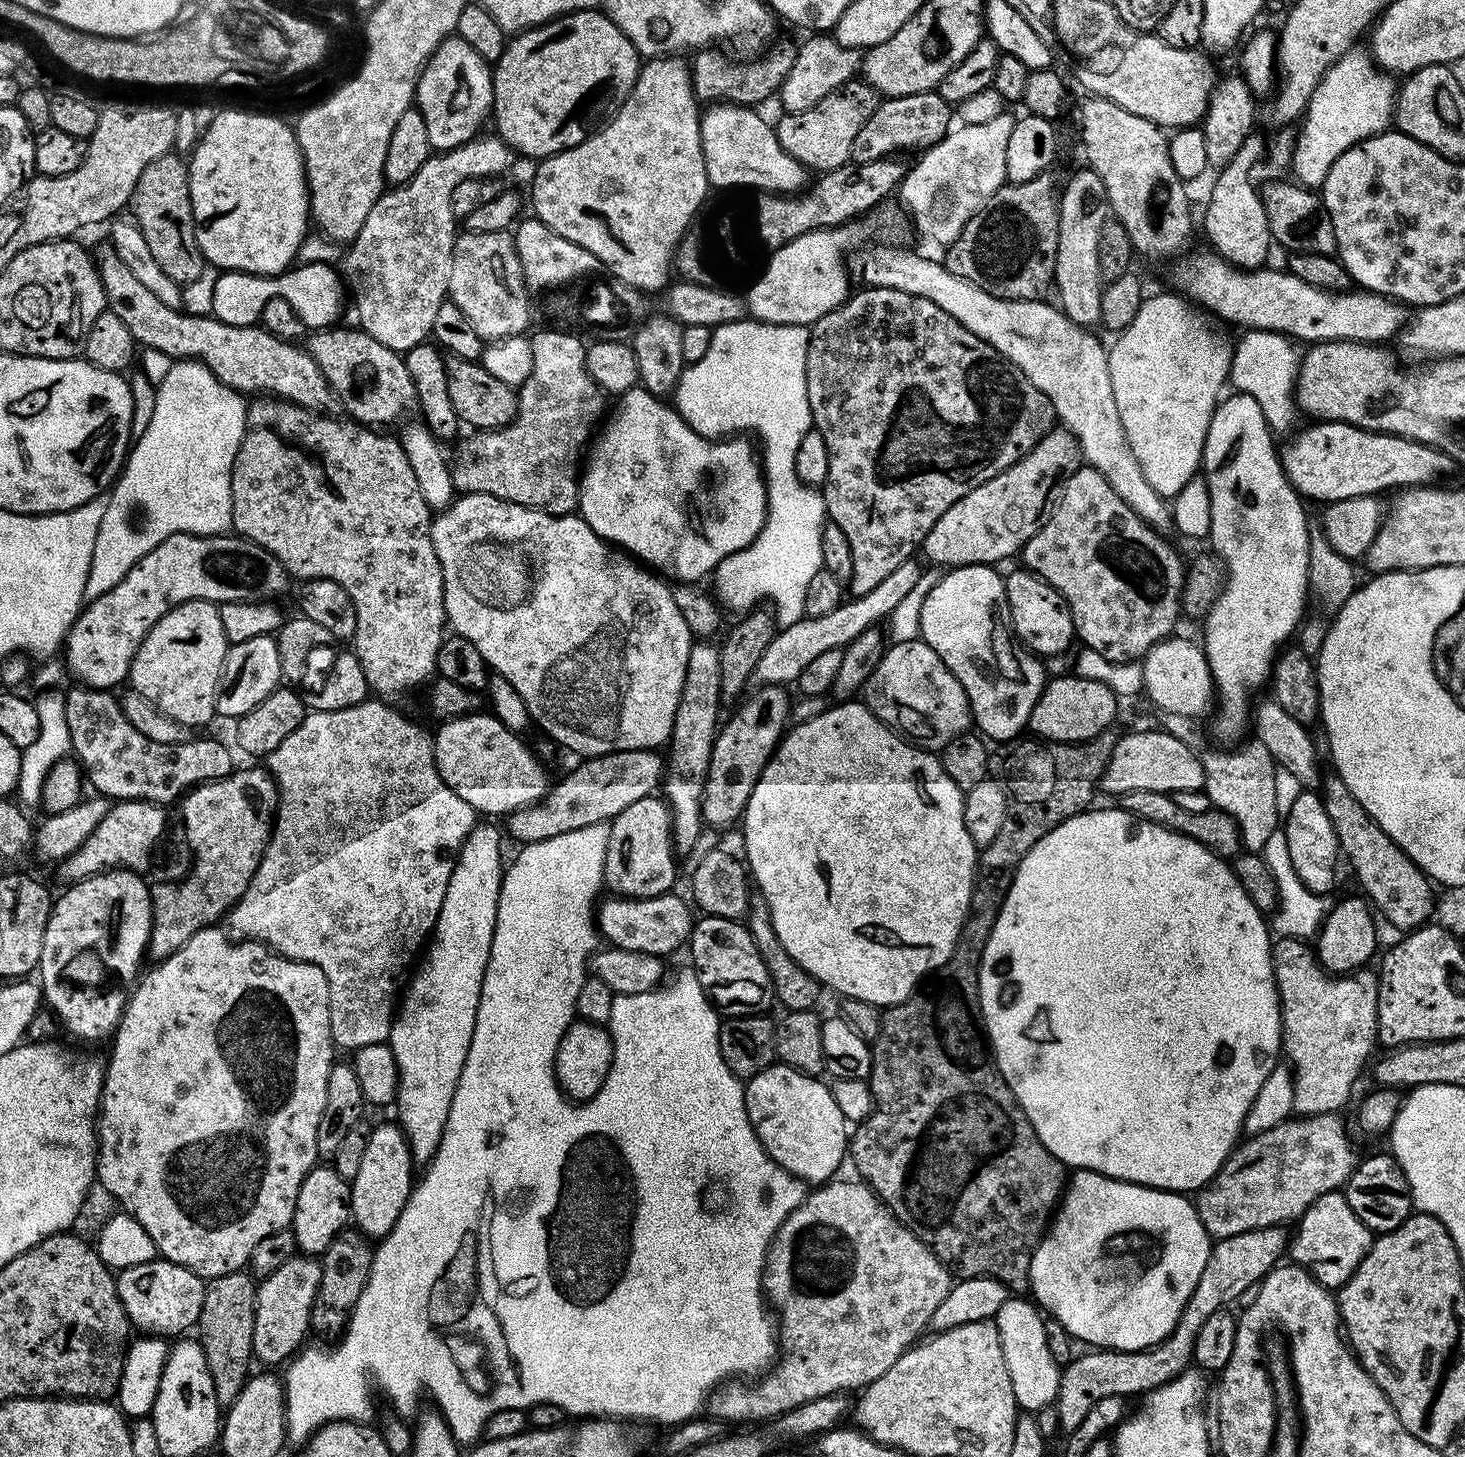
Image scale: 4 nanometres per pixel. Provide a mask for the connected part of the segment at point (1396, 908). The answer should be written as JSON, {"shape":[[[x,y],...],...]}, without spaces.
{"shape":[[[1329,774],[1323,777],[1322,797],[1330,824],[1337,834],[1339,851],[1345,861],[1348,859],[1348,864],[1360,883],[1359,891],[1367,897],[1371,907],[1381,917],[1384,915],[1394,927],[1401,928],[1401,933],[1407,934],[1413,928],[1423,928],[1437,911],[1437,897],[1432,897],[1433,881],[1392,841],[1390,834],[1386,834],[1382,826],[1368,817],[1358,798],[1350,794],[1346,782],[1342,782],[1340,776]]]}

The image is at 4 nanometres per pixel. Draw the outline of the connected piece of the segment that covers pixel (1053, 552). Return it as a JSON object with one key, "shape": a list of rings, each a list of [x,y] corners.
{"shape":[[[1081,466],[1075,474],[1064,484],[1064,491],[1060,494],[1060,499],[1056,501],[1056,507],[1048,521],[1038,530],[1038,534],[1034,534],[1034,538],[1030,538],[1024,543],[1022,549],[1022,557],[1024,556],[1023,567],[1027,571],[1033,572],[1034,575],[1042,577],[1050,586],[1054,586],[1054,590],[1058,590],[1058,594],[1062,594],[1062,598],[1066,602],[1066,606],[1072,615],[1072,621],[1076,627],[1076,636],[1080,640],[1084,648],[1097,651],[1102,654],[1103,658],[1109,660],[1110,663],[1130,663],[1132,661],[1143,661],[1144,656],[1154,645],[1160,640],[1167,640],[1169,636],[1177,631],[1176,619],[1181,619],[1182,609],[1180,606],[1180,595],[1184,589],[1184,570],[1185,561],[1180,561],[1178,553],[1172,549],[1172,544],[1155,528],[1151,528],[1144,519],[1134,510],[1130,510],[1130,506],[1126,506],[1126,502],[1122,502],[1122,498],[1118,498],[1118,494],[1114,494],[1114,490],[1106,482],[1106,478],[1102,478],[1102,474],[1098,474],[1096,468]]]}

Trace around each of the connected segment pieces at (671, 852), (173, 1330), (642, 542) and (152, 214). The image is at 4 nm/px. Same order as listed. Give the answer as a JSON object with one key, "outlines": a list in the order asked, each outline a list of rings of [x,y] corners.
{"outlines":[[[[648,795],[631,803],[608,824],[610,838],[606,846],[603,887],[609,893],[623,896],[629,900],[645,900],[655,896],[667,896],[676,884],[676,859],[678,853],[672,845],[672,811],[667,800],[659,795]]],[[[163,1258],[119,1269],[116,1276],[118,1298],[126,1310],[129,1325],[133,1329],[141,1328],[141,1333],[161,1338],[179,1337],[187,1333],[184,1332],[187,1328],[195,1329],[199,1325],[205,1287],[205,1277]]],[[[637,386],[631,388],[630,390],[626,390],[620,397],[620,405],[616,408],[616,413],[612,416],[612,421],[609,422],[608,425],[605,423],[603,427],[599,429],[598,435],[595,437],[594,443],[591,445],[592,453],[587,453],[586,456],[586,463],[583,465],[582,468],[582,475],[579,477],[580,482],[580,503],[578,505],[578,512],[579,515],[582,517],[584,521],[588,523],[588,525],[593,528],[595,532],[602,537],[603,540],[611,542],[613,545],[619,546],[623,551],[631,554],[637,561],[643,562],[649,569],[655,570],[657,573],[663,574],[665,577],[673,576],[673,581],[676,582],[700,582],[700,579],[703,578],[704,575],[715,573],[716,568],[726,559],[727,556],[730,554],[734,554],[738,550],[742,550],[743,548],[749,548],[750,545],[756,540],[756,536],[762,530],[762,526],[764,525],[764,517],[768,515],[768,489],[764,487],[764,474],[762,471],[762,460],[761,457],[758,455],[757,449],[754,447],[752,449],[752,444],[750,441],[751,439],[748,438],[709,438],[707,436],[699,436],[698,433],[688,425],[686,421],[680,416],[679,412],[676,411],[675,407],[669,406],[668,408],[666,405],[667,403],[658,402],[657,397],[651,396],[648,391],[645,390],[642,386]]],[[[169,154],[158,158],[150,162],[146,170],[142,170],[142,178],[138,178],[138,186],[134,186],[134,194],[130,201],[130,216],[135,220],[138,230],[142,230],[142,238],[146,238],[146,243],[150,245],[150,254],[154,254],[154,262],[162,266],[167,277],[181,286],[198,278],[206,261],[196,237],[188,166],[179,155]]]]}

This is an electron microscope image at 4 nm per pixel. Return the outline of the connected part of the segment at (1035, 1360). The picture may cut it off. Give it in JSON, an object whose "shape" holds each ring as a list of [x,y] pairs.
{"shape":[[[1009,1298],[1002,1310],[998,1310],[994,1323],[1002,1338],[1002,1354],[1006,1358],[1006,1370],[1010,1370],[1016,1407],[1035,1414],[1042,1406],[1055,1404],[1062,1368],[1050,1356],[1041,1309],[1031,1299],[1024,1299],[1028,1298]]]}

